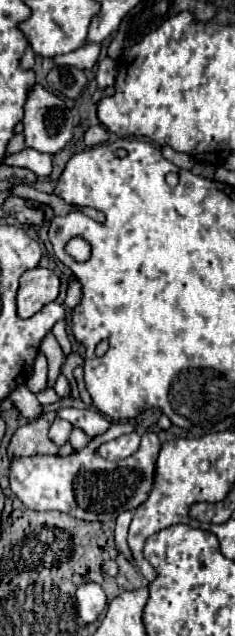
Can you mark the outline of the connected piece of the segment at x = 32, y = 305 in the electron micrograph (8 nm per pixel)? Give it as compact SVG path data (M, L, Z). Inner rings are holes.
M35 267L21 275L17 291L17 315L27 319L55 301L59 293L59 277L51 269Z

